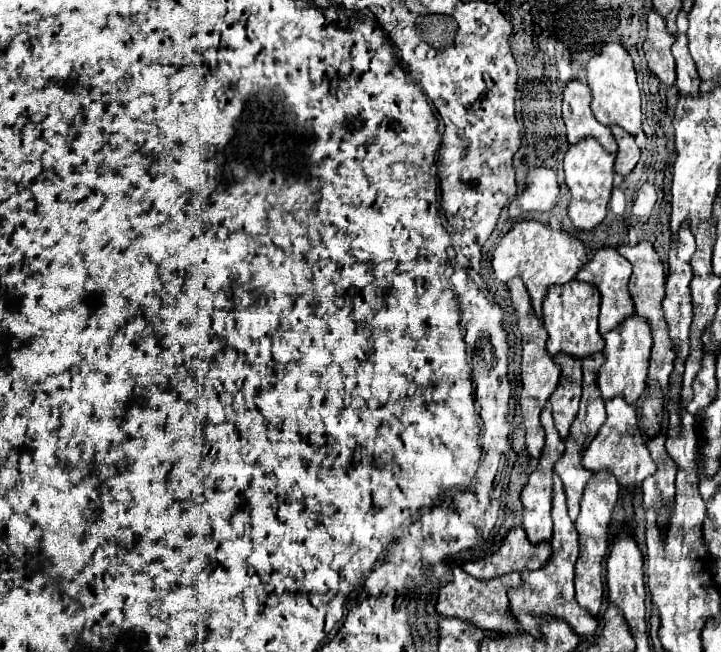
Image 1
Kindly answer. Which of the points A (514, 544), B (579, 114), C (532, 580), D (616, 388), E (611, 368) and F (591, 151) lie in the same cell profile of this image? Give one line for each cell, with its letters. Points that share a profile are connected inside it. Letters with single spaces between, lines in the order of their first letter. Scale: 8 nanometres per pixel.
A
B
C
D E
F

